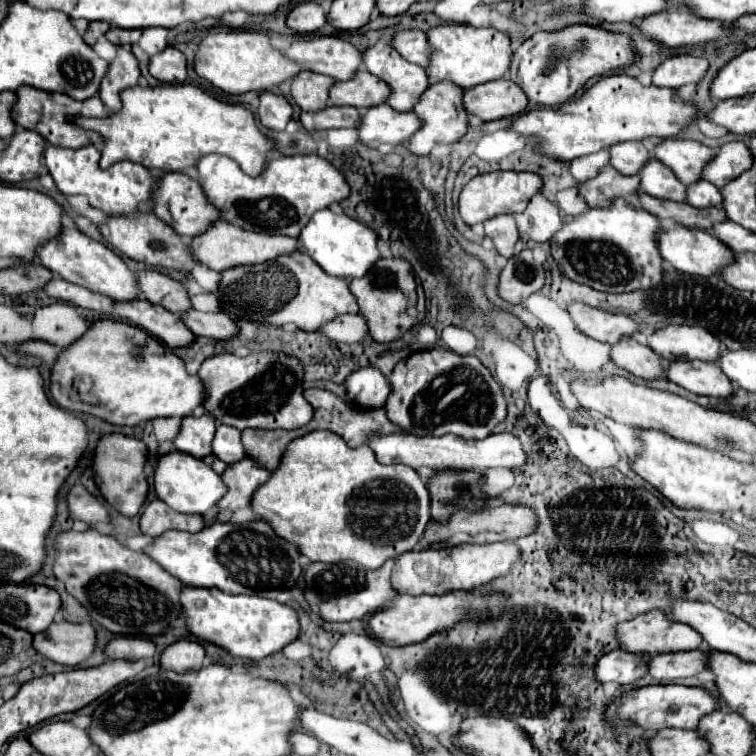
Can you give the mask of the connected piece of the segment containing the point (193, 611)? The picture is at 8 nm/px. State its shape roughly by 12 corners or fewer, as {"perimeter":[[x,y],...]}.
{"perimeter":[[182,587],[192,635],[260,661],[296,641],[272,599]]}

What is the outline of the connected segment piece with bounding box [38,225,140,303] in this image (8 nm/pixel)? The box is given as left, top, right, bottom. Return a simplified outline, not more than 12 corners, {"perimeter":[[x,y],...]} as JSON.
{"perimeter":[[66,225],[38,259],[70,283],[140,297],[136,273],[106,245]]}

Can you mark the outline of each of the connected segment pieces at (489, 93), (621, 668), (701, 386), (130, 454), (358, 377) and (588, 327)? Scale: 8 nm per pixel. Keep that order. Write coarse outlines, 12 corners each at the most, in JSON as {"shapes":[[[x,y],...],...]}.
{"shapes":[[[512,79],[468,89],[464,107],[482,121],[520,115],[528,99]],[[608,651],[594,667],[600,683],[632,683],[648,673],[648,659]],[[704,361],[668,365],[672,383],[712,397],[736,387],[722,369]],[[100,437],[92,459],[102,497],[126,517],[146,501],[146,445]],[[374,367],[356,369],[344,387],[356,407],[384,407],[388,379]],[[570,305],[584,335],[614,345],[642,329],[626,315]]]}

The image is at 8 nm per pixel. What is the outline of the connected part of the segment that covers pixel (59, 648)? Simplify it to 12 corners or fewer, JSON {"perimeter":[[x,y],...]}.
{"perimeter":[[54,621],[38,655],[70,667],[94,651],[90,623]]}

